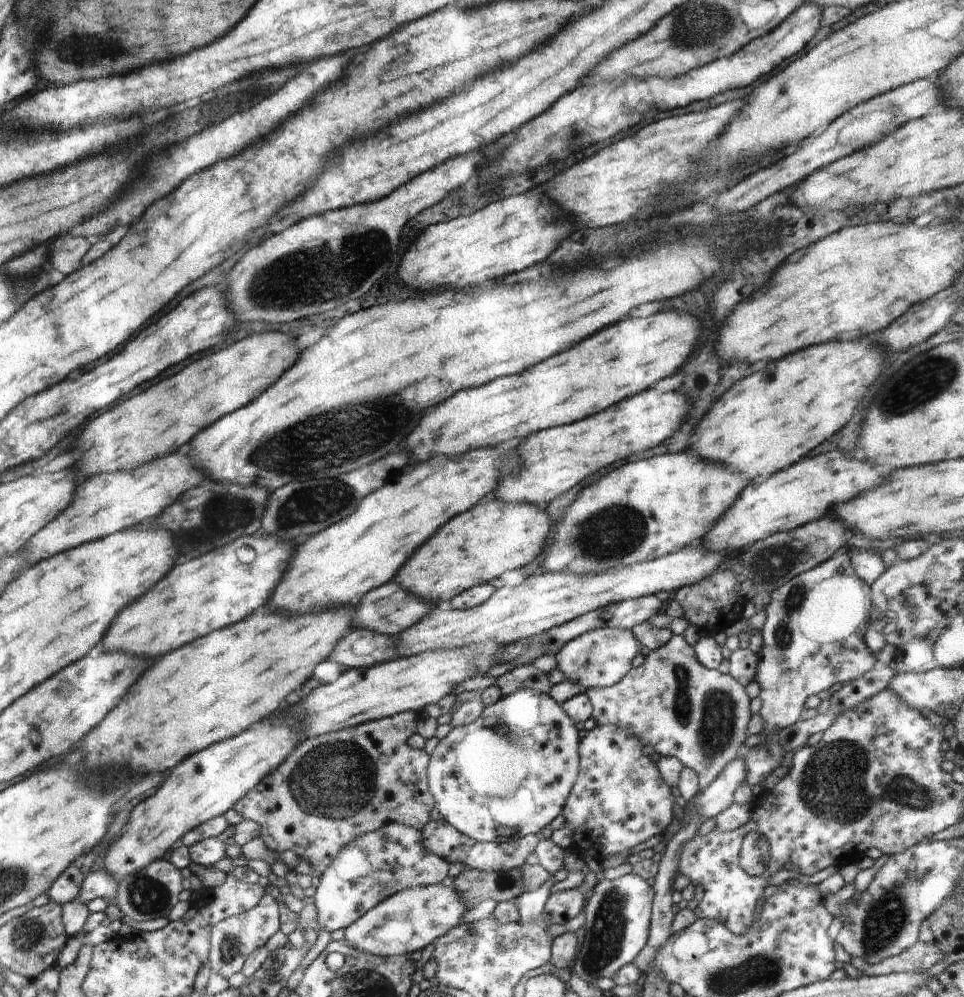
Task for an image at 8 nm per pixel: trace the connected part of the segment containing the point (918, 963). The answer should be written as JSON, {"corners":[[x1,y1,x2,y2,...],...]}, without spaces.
{"corners":[[916,942,911,948,901,954,892,956,878,964,866,964,862,960,851,956,852,965,862,972,862,975,874,977,892,973,926,972,935,964,942,961,941,950,934,944]]}

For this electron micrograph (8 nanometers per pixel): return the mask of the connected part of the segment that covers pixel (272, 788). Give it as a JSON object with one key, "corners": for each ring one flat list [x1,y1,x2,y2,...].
{"corners":[[412,711,403,712,400,714,392,715,388,718,376,719,362,723,358,726,350,727,349,729,342,729,338,732,326,732,326,734,320,734,314,736,314,738,308,738,297,744,294,748,294,752,274,770,274,772,268,774,262,782,258,782,257,786,254,786,244,798,238,800,233,807,234,812,238,812,238,815,246,820,257,822,260,825,261,833,260,838,264,840,264,844,268,846,268,850,272,852,284,852,286,850,292,850,296,853,302,861,310,862,312,864,311,876,320,877,322,872,330,866,330,862,334,860,334,856,350,842,354,842,356,838,368,834,368,832,374,832,378,828,382,828,386,822,398,822,398,824,404,824,414,828,415,830,422,831,424,826,430,821,430,813,435,808,435,801,432,794,428,789,427,784,427,766,429,764,429,755,425,750,414,750,408,745,408,739,417,732,417,721,421,715,415,714]]}

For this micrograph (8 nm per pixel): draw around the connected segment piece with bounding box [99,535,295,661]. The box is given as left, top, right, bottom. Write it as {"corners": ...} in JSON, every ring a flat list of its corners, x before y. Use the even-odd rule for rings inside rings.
{"corners":[[242,536,196,560,176,564,166,578,150,588,150,594,144,594,138,602,134,602,134,606,126,606,126,610,122,610,118,622,110,626,110,634,106,632,101,638,99,648,107,653,124,653,154,661,182,644,232,626,268,602,294,551,295,546,292,548,290,544,286,548,272,536],[240,546,254,548,256,558,249,564,236,558,236,548]]}

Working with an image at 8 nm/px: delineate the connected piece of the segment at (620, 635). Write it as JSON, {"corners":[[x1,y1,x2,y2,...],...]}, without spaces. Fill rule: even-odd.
{"corners":[[604,627,588,631,579,637,567,642,556,654,557,668,562,672,567,681,579,684,584,690,594,687,609,687,620,682,632,668,632,659,641,648,634,633,630,629]]}

